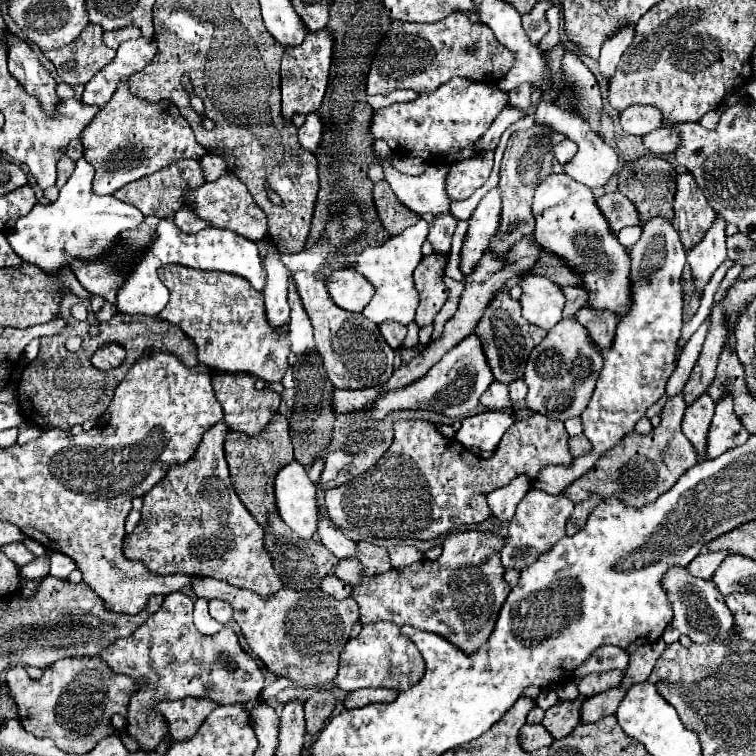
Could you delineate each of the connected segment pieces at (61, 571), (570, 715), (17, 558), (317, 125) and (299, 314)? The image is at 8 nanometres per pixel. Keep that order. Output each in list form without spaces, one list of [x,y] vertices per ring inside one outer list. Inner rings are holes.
[[[53,552],[51,554],[51,572],[55,578],[63,578],[67,580],[67,576],[75,570],[75,562],[73,558],[61,554],[61,552]]]
[[[579,696],[577,702],[557,702],[545,712],[541,724],[549,730],[553,738],[565,738],[573,732],[573,728],[579,724],[579,708],[583,700],[585,698]]]
[[[15,542],[15,544],[7,544],[7,546],[1,546],[1,550],[21,568],[21,566],[25,566],[25,564],[29,564],[29,562],[33,562],[37,556],[33,554],[33,552],[29,552],[27,548],[25,548],[25,544],[23,542]]]
[[[313,112],[299,128],[299,142],[305,146],[305,150],[317,152],[317,140],[321,140],[321,120],[317,118],[317,112]]]
[[[289,276],[289,304],[291,304],[291,350],[295,354],[305,354],[309,350],[315,350],[315,340],[313,340],[313,328],[311,320],[301,304],[299,292],[295,288],[293,276]]]

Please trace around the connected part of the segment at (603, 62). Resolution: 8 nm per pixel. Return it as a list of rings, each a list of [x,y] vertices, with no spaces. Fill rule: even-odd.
[[[621,26],[613,36],[609,36],[603,46],[601,46],[601,56],[599,56],[599,68],[605,78],[613,76],[613,70],[617,68],[623,52],[631,46],[635,36],[635,26]]]

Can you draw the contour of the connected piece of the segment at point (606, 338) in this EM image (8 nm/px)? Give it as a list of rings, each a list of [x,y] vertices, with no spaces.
[[[583,306],[577,312],[577,322],[587,330],[589,338],[601,346],[601,348],[611,348],[613,346],[613,336],[617,328],[617,316],[609,314],[609,310],[589,310]]]

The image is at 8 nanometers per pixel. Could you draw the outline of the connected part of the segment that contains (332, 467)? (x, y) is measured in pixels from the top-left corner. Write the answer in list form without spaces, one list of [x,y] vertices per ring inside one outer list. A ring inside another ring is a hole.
[[[331,450],[327,456],[325,456],[325,470],[321,474],[321,484],[333,480],[337,476],[339,470],[343,470],[347,464],[353,462],[353,454],[347,452],[347,450]]]

